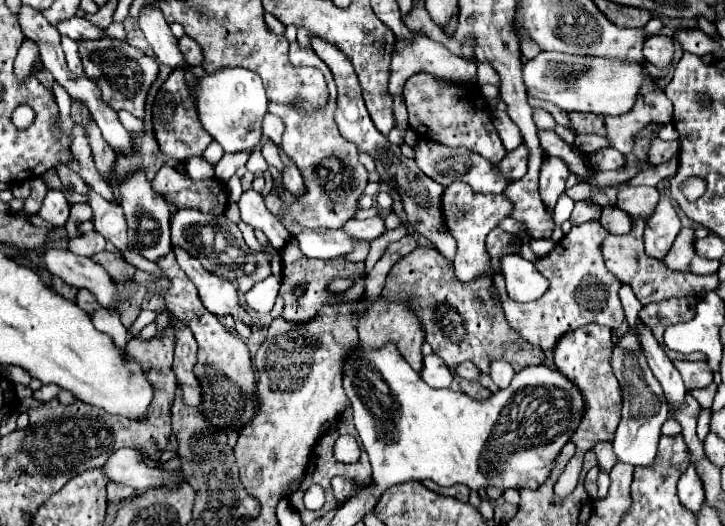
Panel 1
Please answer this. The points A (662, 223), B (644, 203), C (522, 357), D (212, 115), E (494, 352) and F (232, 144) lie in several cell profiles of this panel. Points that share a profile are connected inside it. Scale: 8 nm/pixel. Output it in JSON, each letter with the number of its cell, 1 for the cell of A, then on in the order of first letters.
{"A":1,"B":2,"C":3,"D":4,"E":3,"F":4}

